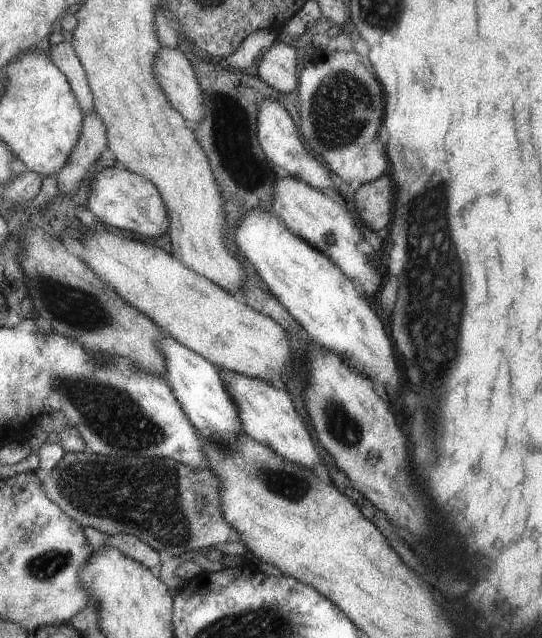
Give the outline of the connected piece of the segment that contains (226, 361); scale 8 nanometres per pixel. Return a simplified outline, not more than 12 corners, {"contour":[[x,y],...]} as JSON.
{"contour":[[86,230],[88,264],[222,372],[290,372],[288,338],[154,242]]}

